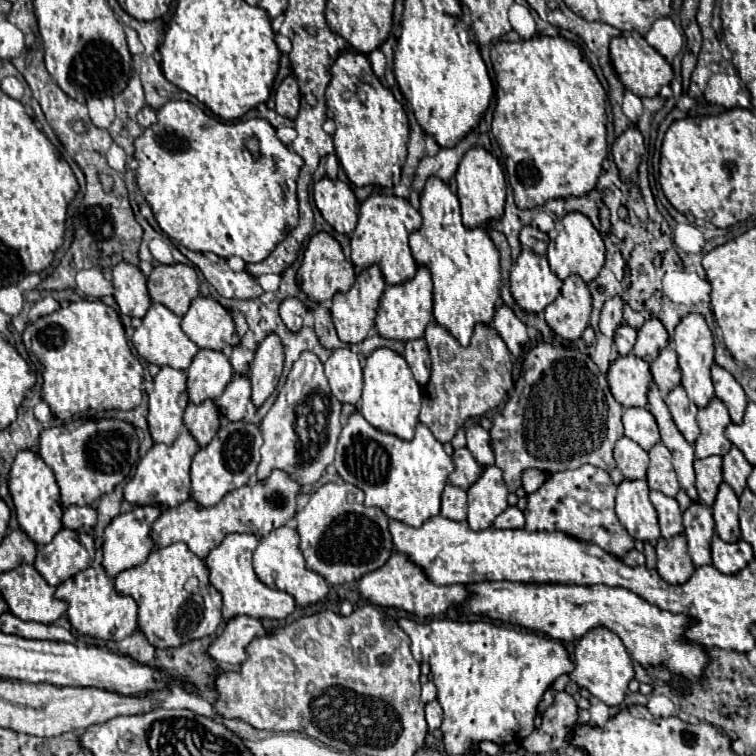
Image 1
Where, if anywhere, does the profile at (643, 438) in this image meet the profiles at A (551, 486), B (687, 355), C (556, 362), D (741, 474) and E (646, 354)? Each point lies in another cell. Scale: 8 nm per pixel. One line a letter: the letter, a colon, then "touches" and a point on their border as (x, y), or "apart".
A: apart
B: apart
C: touches (621, 422)
D: apart
E: apart

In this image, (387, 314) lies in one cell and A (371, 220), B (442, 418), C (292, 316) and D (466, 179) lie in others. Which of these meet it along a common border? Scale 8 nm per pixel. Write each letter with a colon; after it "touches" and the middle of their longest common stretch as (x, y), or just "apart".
A: touches (404, 281)
B: touches (426, 327)
C: apart
D: apart

